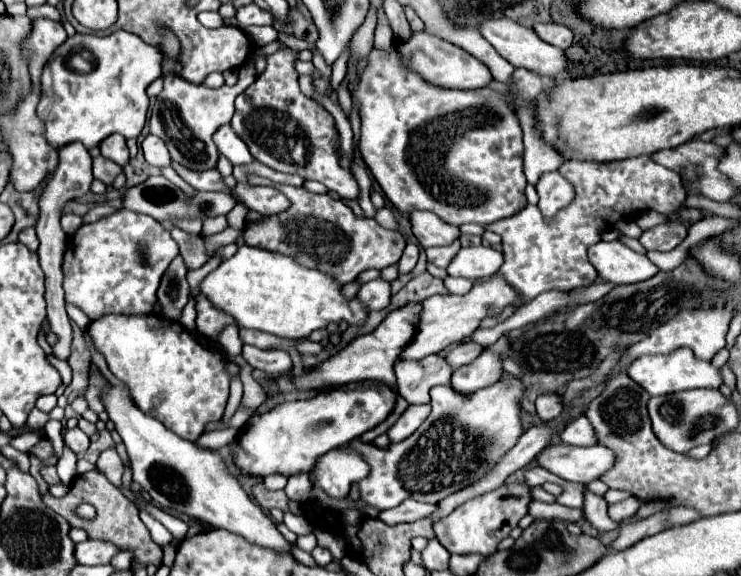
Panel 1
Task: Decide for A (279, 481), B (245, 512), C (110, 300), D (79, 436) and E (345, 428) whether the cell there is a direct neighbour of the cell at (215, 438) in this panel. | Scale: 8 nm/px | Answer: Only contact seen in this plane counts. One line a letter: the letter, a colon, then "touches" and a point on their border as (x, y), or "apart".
A: apart
B: touches (205, 448)
C: apart
D: apart
E: touches (236, 438)

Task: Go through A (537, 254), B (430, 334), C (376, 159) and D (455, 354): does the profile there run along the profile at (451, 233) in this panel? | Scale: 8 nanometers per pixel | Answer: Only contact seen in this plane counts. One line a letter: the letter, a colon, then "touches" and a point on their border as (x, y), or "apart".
A: apart
B: apart
C: touches (436, 215)
D: apart

